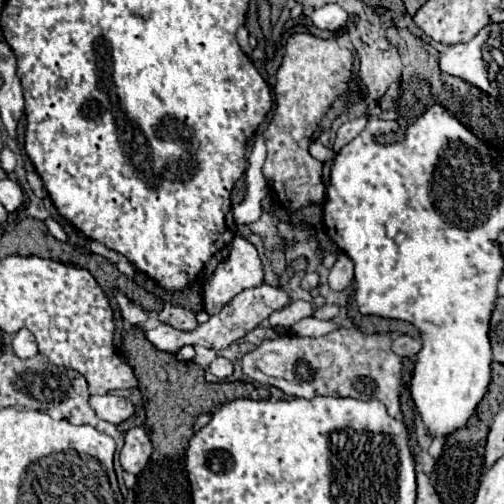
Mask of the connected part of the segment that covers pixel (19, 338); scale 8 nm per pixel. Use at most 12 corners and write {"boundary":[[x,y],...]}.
{"boundary":[[27,328],[13,338],[13,354],[21,360],[35,356],[37,342]]}

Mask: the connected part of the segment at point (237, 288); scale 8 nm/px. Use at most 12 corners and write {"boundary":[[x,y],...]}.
{"boundary":[[243,236],[229,244],[205,282],[205,312],[263,282],[257,248]]}

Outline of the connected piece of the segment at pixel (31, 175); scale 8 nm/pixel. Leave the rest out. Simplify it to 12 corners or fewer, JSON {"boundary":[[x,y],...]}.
{"boundary":[[35,170],[28,172],[27,181],[38,198],[48,193]]}

